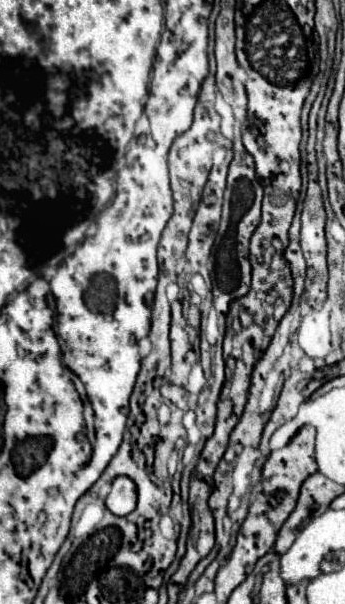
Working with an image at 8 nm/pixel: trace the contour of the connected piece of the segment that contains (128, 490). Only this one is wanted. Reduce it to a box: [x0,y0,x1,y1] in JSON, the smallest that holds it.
[105,477,137,517]

